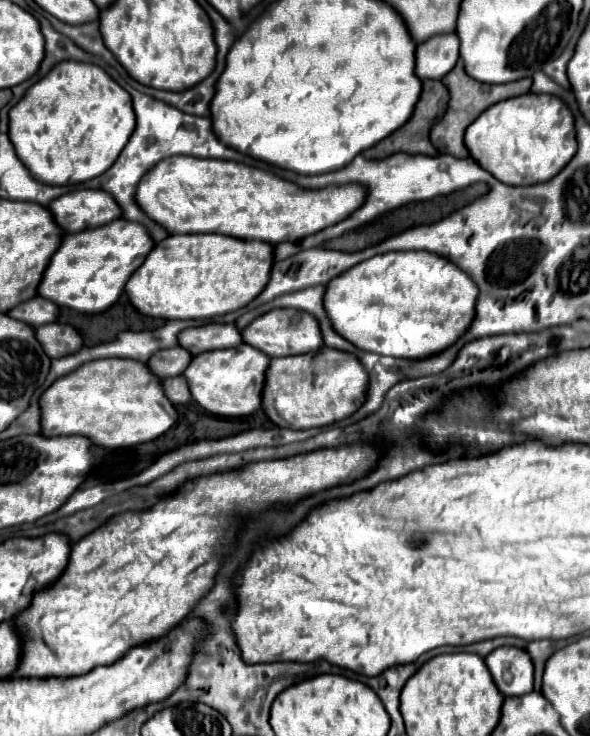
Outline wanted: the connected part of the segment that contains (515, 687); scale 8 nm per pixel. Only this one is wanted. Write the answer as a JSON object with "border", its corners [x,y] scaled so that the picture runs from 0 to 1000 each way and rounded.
{"border":[[[844,879],[824,893],[841,933],[854,944],[888,944],[905,933],[905,904],[898,890],[878,879]]]}

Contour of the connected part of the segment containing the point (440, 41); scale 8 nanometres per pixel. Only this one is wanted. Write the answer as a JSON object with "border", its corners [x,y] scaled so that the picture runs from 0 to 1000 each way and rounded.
{"border":[[[739,48],[705,67],[705,102],[712,107],[749,107],[776,83],[776,48]]]}

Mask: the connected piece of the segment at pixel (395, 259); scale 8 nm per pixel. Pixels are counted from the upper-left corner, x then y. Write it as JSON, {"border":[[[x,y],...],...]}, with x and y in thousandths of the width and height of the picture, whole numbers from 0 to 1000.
{"border":[[[729,341],[637,346],[556,385],[549,417],[566,447],[597,469],[681,488],[719,488],[769,469],[807,428],[810,390],[766,355]]]}

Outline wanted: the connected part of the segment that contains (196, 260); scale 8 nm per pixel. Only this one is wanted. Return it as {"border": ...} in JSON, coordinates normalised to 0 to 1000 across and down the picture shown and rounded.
{"border":[[[288,319],[271,327],[244,360],[214,385],[224,414],[254,431],[359,433],[420,414],[454,385],[464,333],[393,325],[386,319]]]}

